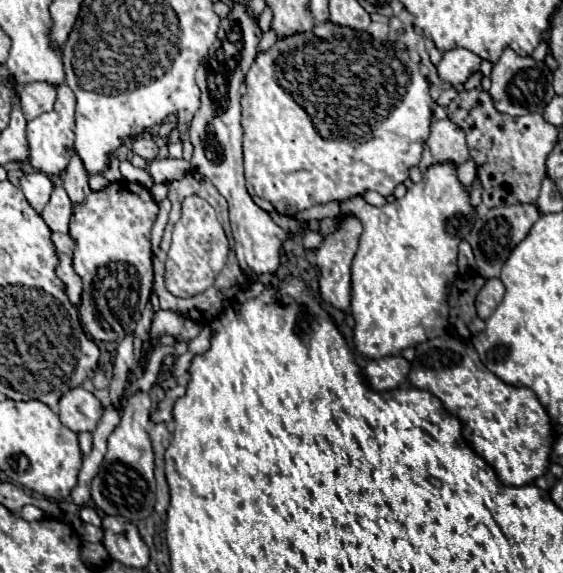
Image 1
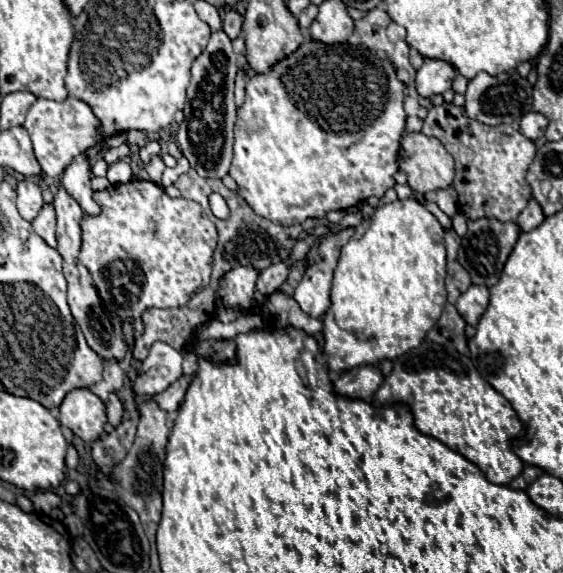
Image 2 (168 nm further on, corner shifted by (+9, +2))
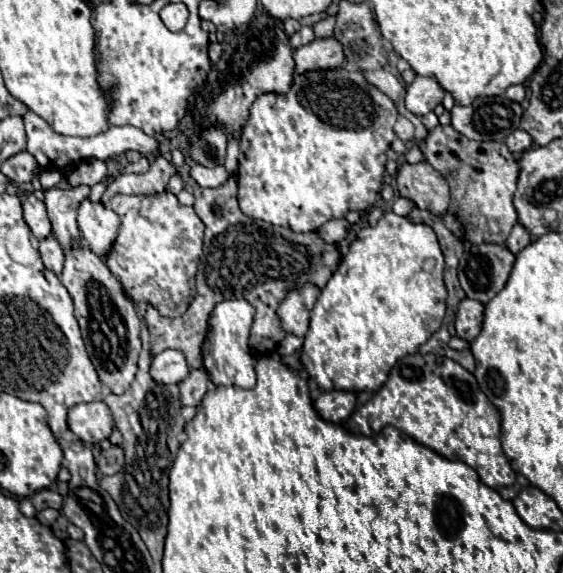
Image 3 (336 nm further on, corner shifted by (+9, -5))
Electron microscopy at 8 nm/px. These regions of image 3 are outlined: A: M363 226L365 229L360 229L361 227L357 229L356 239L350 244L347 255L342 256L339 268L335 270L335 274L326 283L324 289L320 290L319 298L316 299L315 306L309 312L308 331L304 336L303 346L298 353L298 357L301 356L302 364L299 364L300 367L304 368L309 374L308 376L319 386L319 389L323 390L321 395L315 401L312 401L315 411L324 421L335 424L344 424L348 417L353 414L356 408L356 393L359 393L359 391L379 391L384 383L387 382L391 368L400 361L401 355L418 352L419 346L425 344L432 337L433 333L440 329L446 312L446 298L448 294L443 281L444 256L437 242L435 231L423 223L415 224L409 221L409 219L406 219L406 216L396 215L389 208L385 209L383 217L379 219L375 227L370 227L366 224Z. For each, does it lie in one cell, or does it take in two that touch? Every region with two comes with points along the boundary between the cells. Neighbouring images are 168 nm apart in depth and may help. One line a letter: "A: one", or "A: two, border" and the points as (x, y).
A: two, border (323, 392), (336, 389), (349, 390), (354, 394)

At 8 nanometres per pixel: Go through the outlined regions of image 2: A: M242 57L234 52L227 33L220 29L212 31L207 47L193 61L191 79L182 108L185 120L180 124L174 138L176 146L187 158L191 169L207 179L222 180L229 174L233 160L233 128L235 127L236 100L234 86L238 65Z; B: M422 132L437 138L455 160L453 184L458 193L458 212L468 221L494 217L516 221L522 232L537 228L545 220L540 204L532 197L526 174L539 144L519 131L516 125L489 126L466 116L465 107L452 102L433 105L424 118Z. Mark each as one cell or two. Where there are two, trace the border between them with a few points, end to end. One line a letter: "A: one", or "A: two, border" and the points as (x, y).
A: one
B: two, border (532, 197), (518, 214), (516, 220)

